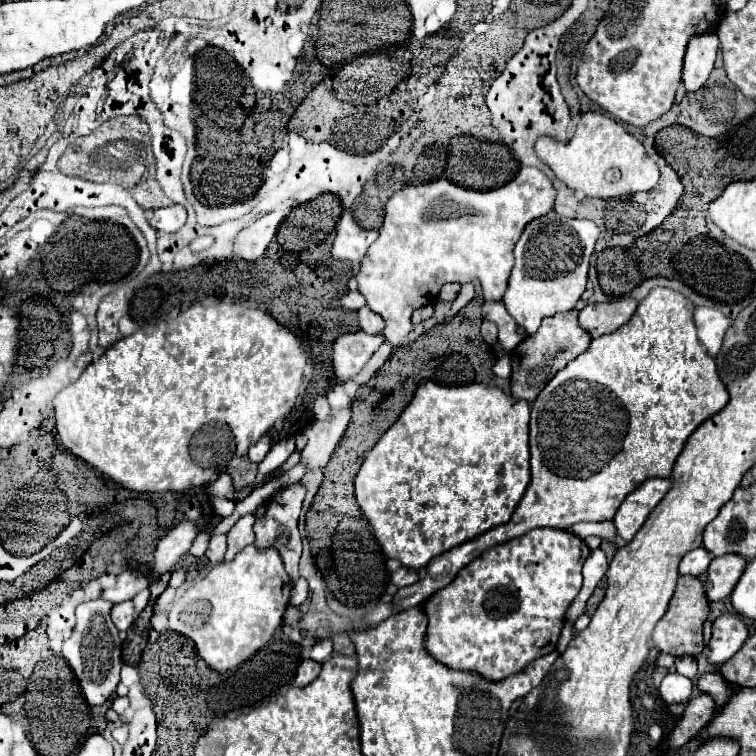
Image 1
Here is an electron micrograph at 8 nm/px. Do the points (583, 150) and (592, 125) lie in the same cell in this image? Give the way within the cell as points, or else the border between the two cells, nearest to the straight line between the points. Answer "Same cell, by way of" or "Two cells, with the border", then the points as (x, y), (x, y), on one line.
Same cell, by way of (584, 138)

